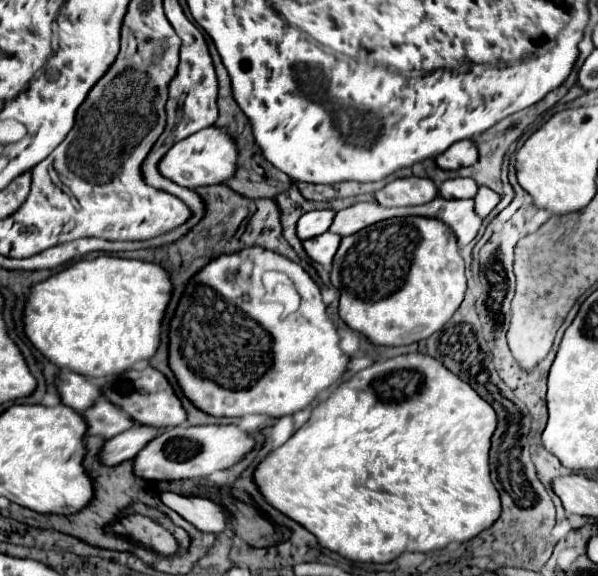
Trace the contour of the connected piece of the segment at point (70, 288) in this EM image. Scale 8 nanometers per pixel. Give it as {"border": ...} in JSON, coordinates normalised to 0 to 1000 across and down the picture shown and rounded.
{"border":[[[184,443],[137,450],[117,467],[110,464],[107,470],[54,498],[40,536],[43,582],[57,595],[57,602],[97,637],[110,637],[124,648],[137,648],[157,658],[197,651],[221,641],[221,634],[234,627],[251,627],[264,609],[271,554],[278,547],[288,502],[291,491],[284,484],[284,474],[268,460]]]}

